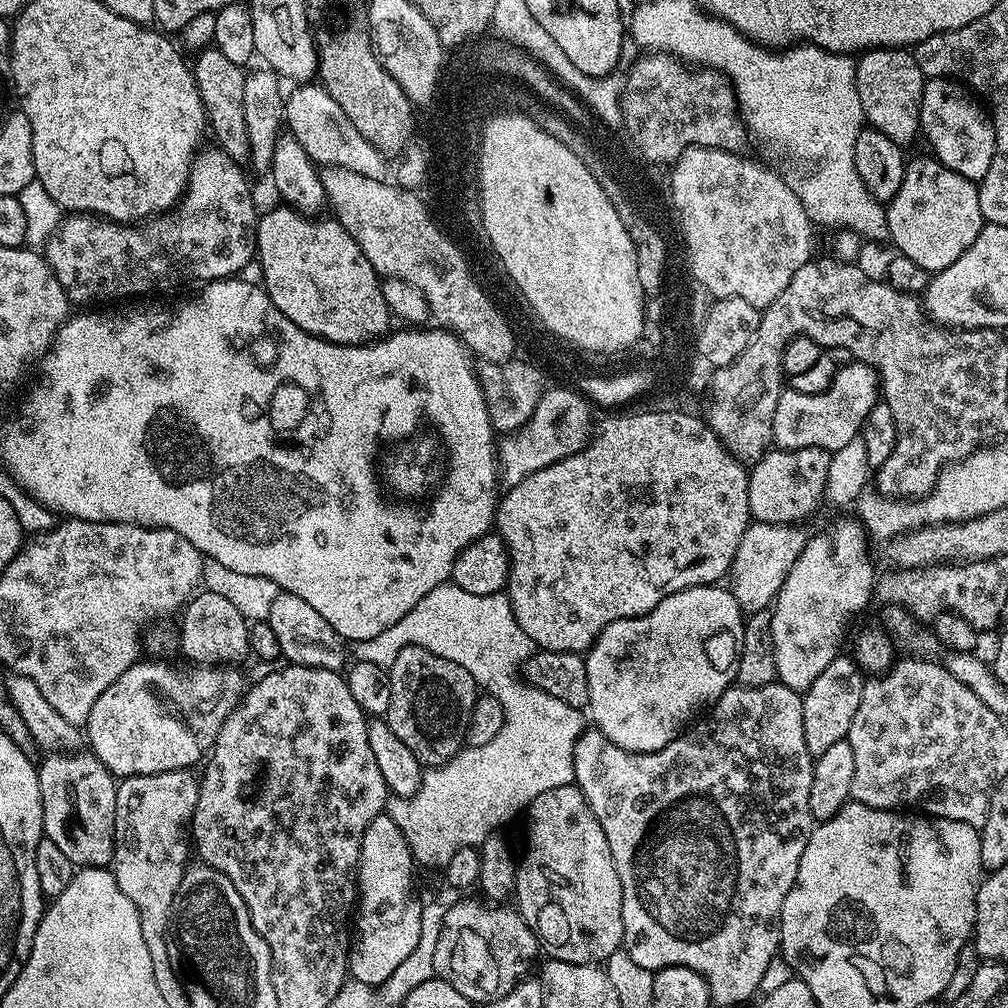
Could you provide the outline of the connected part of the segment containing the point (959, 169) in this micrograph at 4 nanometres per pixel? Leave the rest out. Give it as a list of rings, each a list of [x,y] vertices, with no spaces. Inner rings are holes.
[[[932,78],[925,83],[922,102],[920,103],[920,126],[923,139],[928,139],[931,155],[945,164],[950,170],[965,176],[967,180],[978,182],[990,170],[996,153],[996,131],[992,129],[989,113],[982,107],[979,99],[970,95],[967,87],[961,86],[951,78]]]

